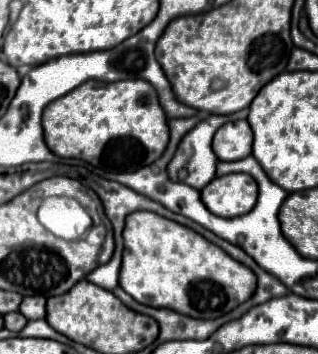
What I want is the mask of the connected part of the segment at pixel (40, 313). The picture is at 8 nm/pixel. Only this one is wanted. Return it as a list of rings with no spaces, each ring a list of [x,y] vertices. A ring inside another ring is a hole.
[[[26,296],[20,304],[20,314],[24,314],[28,320],[44,318],[46,314],[46,298],[44,296]]]

